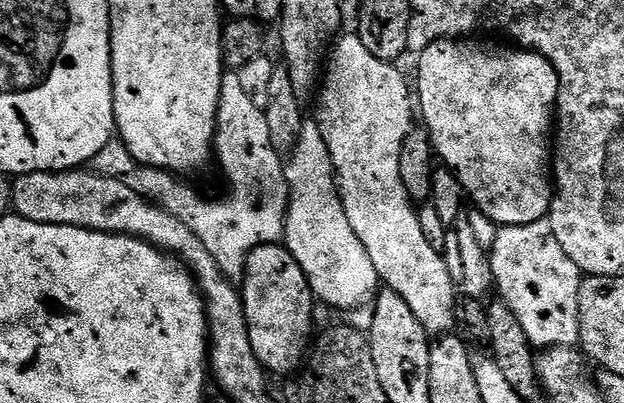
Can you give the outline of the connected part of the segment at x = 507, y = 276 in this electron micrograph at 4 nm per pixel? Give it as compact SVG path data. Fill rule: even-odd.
M547 219L539 220L533 224L509 224L501 227L497 234L495 242L490 247L490 255L493 268L493 278L495 280L495 289L500 294L499 297L508 304L509 308L516 314L516 318L521 322L522 328L526 332L530 343L536 350L545 348L557 348L558 346L566 346L573 348L580 343L580 281L582 273L578 266L574 266L574 262L570 262L570 258L566 258L566 250L562 250L562 246L558 246L558 238L554 236L554 230Z

